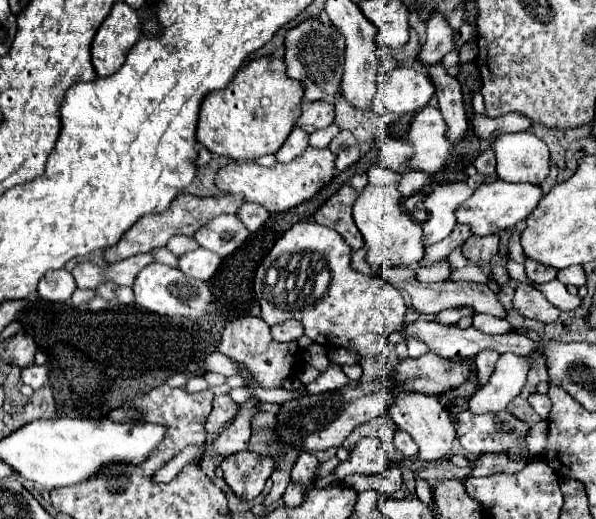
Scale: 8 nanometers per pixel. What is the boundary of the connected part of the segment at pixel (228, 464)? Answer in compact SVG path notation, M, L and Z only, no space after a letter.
M246 449L222 459L220 469L224 471L224 479L232 491L240 499L250 501L260 495L270 475L276 471L276 461Z

